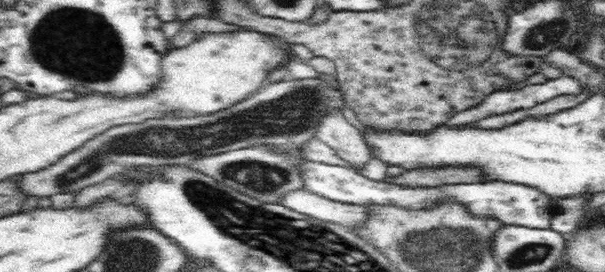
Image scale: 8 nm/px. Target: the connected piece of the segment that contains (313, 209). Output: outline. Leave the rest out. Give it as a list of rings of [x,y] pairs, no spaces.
[[[306,188],[292,191],[282,200],[284,200],[282,205],[287,208],[330,223],[344,225],[349,229],[352,225],[360,225],[365,217],[363,205],[336,203],[326,197],[320,197]]]

